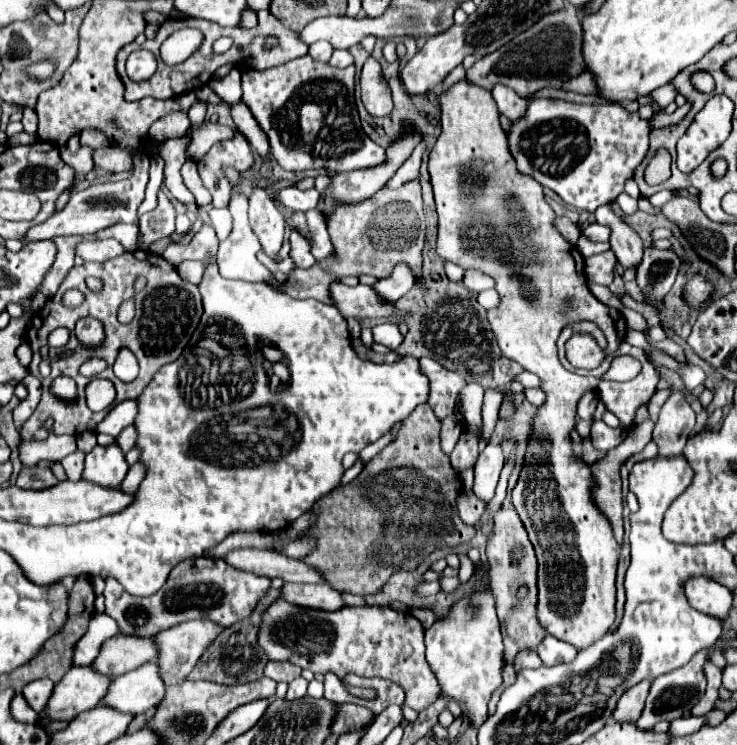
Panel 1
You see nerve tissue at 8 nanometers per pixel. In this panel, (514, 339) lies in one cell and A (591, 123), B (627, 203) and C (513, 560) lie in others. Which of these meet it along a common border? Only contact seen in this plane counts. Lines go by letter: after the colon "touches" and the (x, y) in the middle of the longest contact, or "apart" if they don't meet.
A: touches (517, 168)
B: apart
C: touches (536, 568)

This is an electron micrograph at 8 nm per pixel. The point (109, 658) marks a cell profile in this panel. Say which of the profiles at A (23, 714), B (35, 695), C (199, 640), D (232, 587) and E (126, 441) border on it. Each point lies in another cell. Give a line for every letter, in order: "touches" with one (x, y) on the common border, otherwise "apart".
A: apart
B: apart
C: touches (157, 647)
D: touches (135, 635)
E: apart

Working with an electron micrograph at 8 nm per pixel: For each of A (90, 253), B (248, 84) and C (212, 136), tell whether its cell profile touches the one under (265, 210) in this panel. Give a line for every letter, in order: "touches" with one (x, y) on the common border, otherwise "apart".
A: apart
B: apart
C: apart

